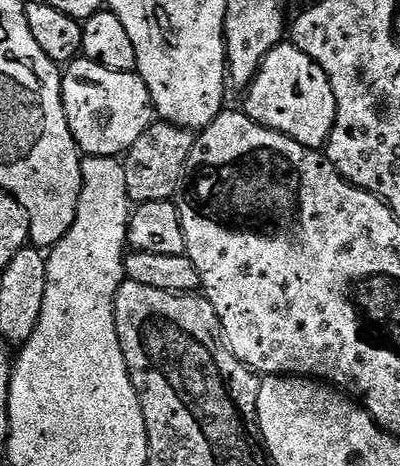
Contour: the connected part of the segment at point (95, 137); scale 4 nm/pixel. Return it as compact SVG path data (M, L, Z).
M84 56L64 67L61 95L67 124L77 141L78 151L91 158L116 158L124 155L131 148L131 144L135 144L135 140L143 136L143 132L155 118L153 101L140 74L115 72Z

